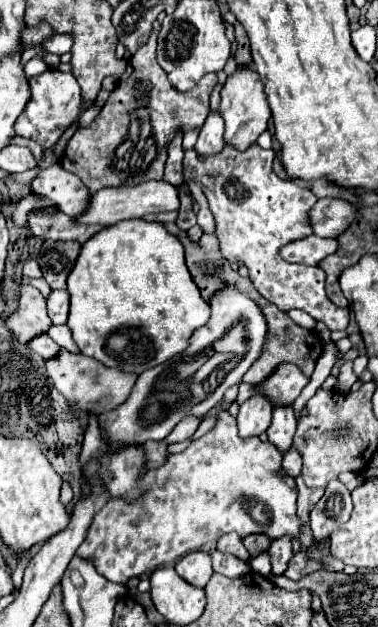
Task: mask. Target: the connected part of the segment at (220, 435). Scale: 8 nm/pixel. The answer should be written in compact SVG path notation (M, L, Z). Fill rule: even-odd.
M221 409L221 411L217 413L215 427L213 427L209 433L205 433L205 435L199 437L199 439L193 439L185 451L181 451L181 453L177 453L177 455L169 455L169 457L165 459L165 463L163 463L159 469L151 469L151 471L143 473L143 475L137 479L137 487L141 489L141 495L139 495L135 501L111 499L111 501L95 515L95 519L93 519L89 531L87 531L85 541L83 541L81 547L77 549L77 555L83 557L83 559L89 559L89 561L95 565L95 569L97 569L103 577L107 577L109 581L113 581L113 583L127 583L127 579L137 577L137 575L141 575L141 573L151 573L151 571L157 569L159 565L171 563L171 561L175 561L177 557L181 557L181 555L185 555L185 553L189 553L189 551L195 551L195 549L199 549L201 545L205 545L205 543L209 543L209 541L217 541L219 537L223 537L225 533L231 533L231 531L239 533L241 537L251 535L251 533L263 533L263 535L267 535L269 539L277 539L277 537L281 537L281 535L289 535L289 537L297 539L297 537L299 537L299 527L301 527L301 521L297 519L297 513L295 513L295 511L297 511L297 505L295 505L295 501L297 501L297 487L295 487L295 479L289 477L289 475L283 471L281 461L283 461L283 455L281 455L281 453L277 451L277 447L273 447L269 441L261 441L259 437L249 437L249 439L239 437L239 435L237 435L235 417L233 417L227 409Z

